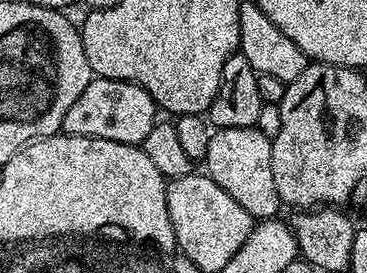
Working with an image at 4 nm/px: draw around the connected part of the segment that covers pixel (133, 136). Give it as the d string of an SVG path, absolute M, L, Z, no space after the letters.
M94 78L84 94L80 94L76 102L72 102L68 114L64 114L62 132L67 136L87 136L93 140L140 146L159 120L160 109L154 103L152 94L148 94L148 90L144 90L139 84L127 80Z

